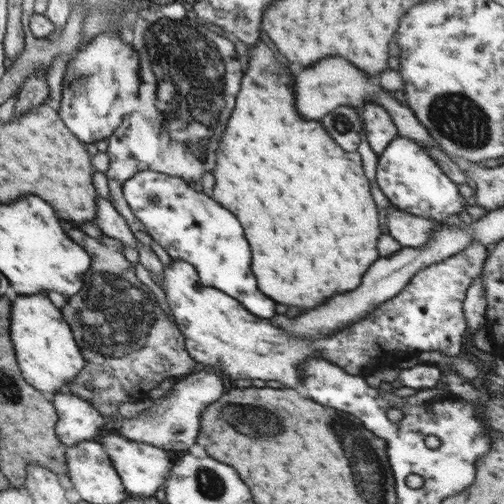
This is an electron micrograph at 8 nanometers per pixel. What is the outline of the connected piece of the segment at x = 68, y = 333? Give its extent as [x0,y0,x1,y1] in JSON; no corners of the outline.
[10,291,87,396]

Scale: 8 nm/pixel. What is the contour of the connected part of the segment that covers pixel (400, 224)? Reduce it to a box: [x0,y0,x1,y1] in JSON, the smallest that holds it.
[381,206,442,248]

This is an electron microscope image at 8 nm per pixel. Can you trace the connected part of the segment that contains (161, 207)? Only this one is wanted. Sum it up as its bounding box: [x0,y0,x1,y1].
[123,170,276,319]

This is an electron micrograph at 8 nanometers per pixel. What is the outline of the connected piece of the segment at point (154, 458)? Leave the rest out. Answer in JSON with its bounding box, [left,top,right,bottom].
[96,431,177,498]

